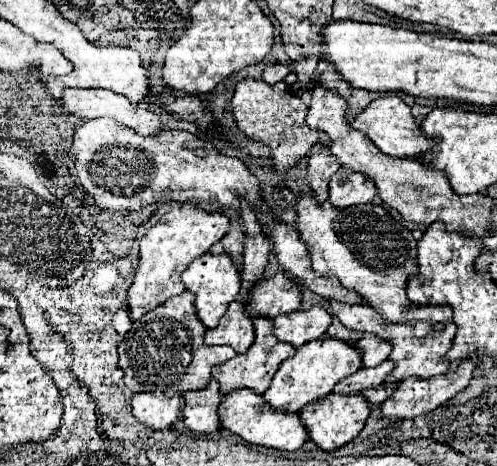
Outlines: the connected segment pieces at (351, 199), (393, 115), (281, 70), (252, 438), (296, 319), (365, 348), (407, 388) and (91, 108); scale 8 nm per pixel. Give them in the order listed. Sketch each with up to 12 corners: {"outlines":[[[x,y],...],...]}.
{"outlines":[[[340,168],[328,200],[336,208],[372,202],[376,184]],[[396,94],[374,100],[352,128],[388,156],[434,144]],[[268,64],[262,80],[268,84],[282,82],[290,68]],[[248,388],[226,394],[222,428],[250,444],[298,450],[298,414],[274,410]],[[322,306],[274,318],[274,336],[296,348],[324,336]],[[364,334],[356,348],[366,368],[388,360],[392,344]],[[476,360],[434,376],[410,376],[382,404],[384,416],[416,418],[462,392]],[[68,88],[60,100],[76,118],[114,118],[150,136],[154,112],[110,90]]]}

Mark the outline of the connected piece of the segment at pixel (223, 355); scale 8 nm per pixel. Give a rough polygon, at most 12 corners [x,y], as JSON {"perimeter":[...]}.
{"perimeter":[[188,290],[118,346],[132,392],[182,396],[234,358],[206,346]]}

